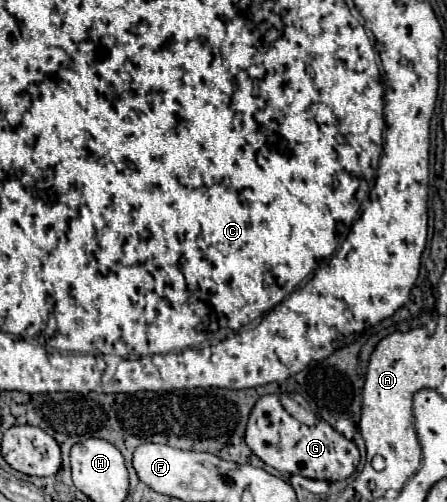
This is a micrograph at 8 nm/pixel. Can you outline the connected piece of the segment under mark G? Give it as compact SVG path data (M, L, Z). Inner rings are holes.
M265 394L253 406L245 428L245 442L255 456L281 474L301 474L315 480L345 480L359 464L359 448L353 440L347 440L323 418L317 424L307 426L295 420L281 404L281 394Z

